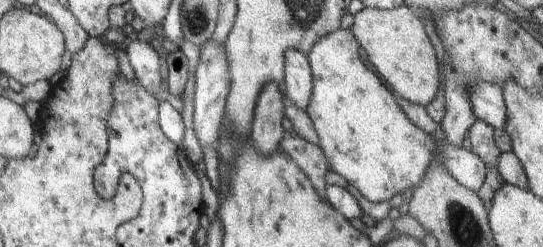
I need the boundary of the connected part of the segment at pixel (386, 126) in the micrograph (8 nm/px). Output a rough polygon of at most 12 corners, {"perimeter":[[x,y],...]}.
{"perimeter":[[352,31],[307,56],[306,113],[331,170],[390,201],[439,161],[477,194],[486,164],[414,125]]}

